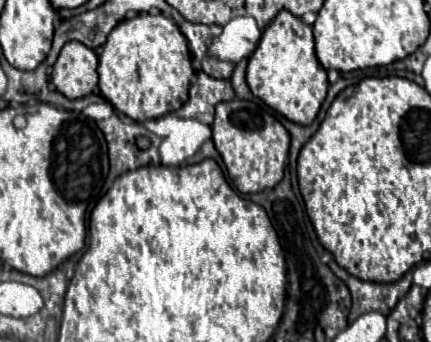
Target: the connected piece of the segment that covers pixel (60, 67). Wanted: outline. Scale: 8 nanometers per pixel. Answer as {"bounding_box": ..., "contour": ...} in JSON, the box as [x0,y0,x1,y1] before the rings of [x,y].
{"bounding_box":[52,41,98,99],"contour":[[[80,41],[62,47],[52,67],[52,83],[68,99],[90,95],[98,85],[98,57]]]}

